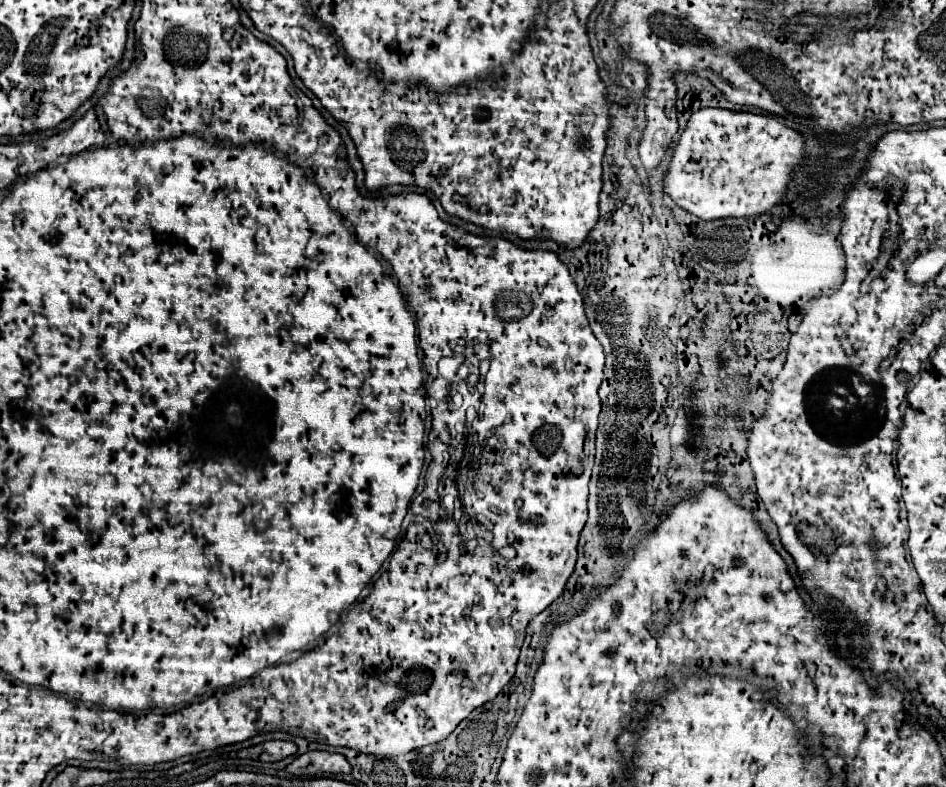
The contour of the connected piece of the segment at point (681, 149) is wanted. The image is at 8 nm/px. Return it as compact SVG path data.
M703 108L691 114L675 150L667 174L663 176L663 192L683 210L701 218L743 218L769 212L781 202L789 176L803 156L803 138L799 132L783 126L771 116L751 112L731 112L723 108Z

